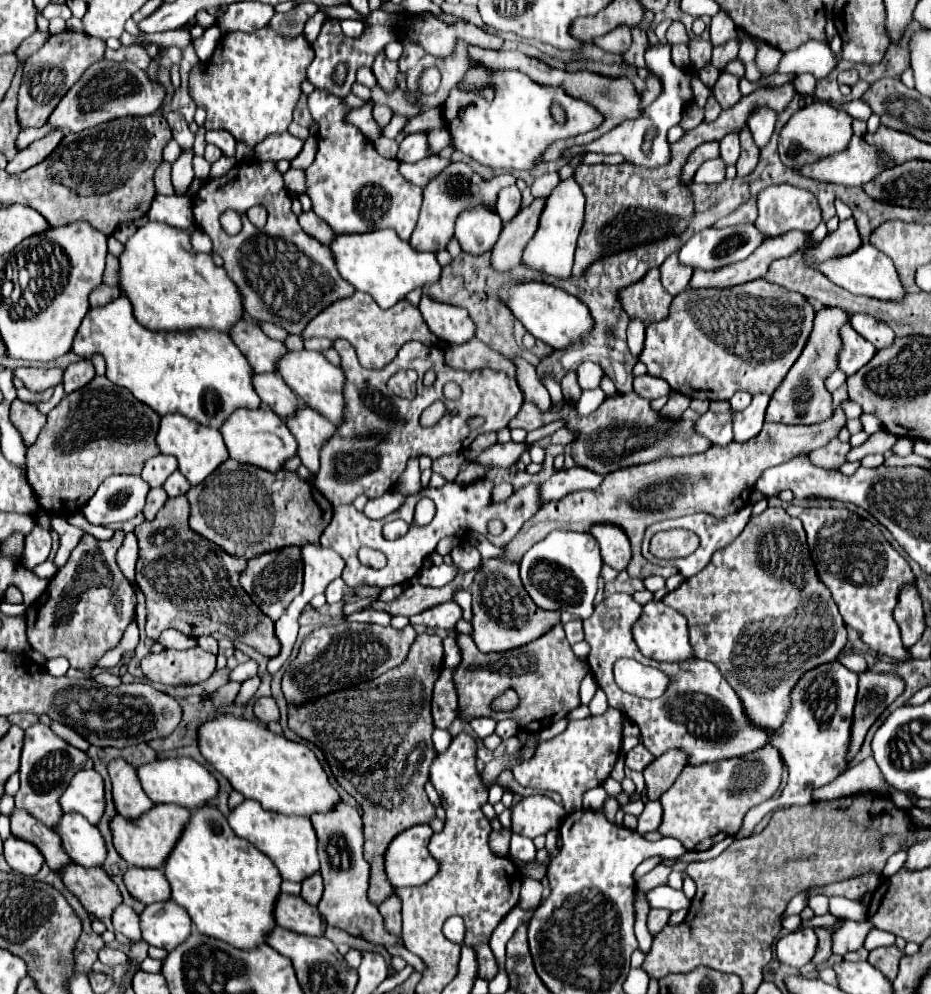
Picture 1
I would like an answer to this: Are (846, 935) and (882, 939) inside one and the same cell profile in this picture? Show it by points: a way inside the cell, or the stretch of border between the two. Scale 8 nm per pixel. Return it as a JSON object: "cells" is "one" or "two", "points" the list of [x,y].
{"cells":"two","points":[[864,946],[868,933],[870,931],[873,931],[875,928]]}

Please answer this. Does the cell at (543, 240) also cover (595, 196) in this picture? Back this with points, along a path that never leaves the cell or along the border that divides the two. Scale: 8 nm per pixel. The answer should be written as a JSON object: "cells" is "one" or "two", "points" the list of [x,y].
{"cells":"two","points":[[571,276],[577,240],[585,221],[585,195],[574,176]]}

